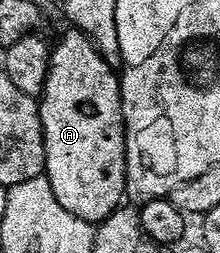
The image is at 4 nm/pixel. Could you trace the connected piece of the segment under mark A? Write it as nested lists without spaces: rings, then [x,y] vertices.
[[[68,30],[50,48],[44,95],[39,97],[40,121],[44,131],[44,171],[54,190],[54,198],[83,220],[99,222],[121,207],[124,190],[124,115],[120,101],[117,69],[107,64],[84,32]]]

